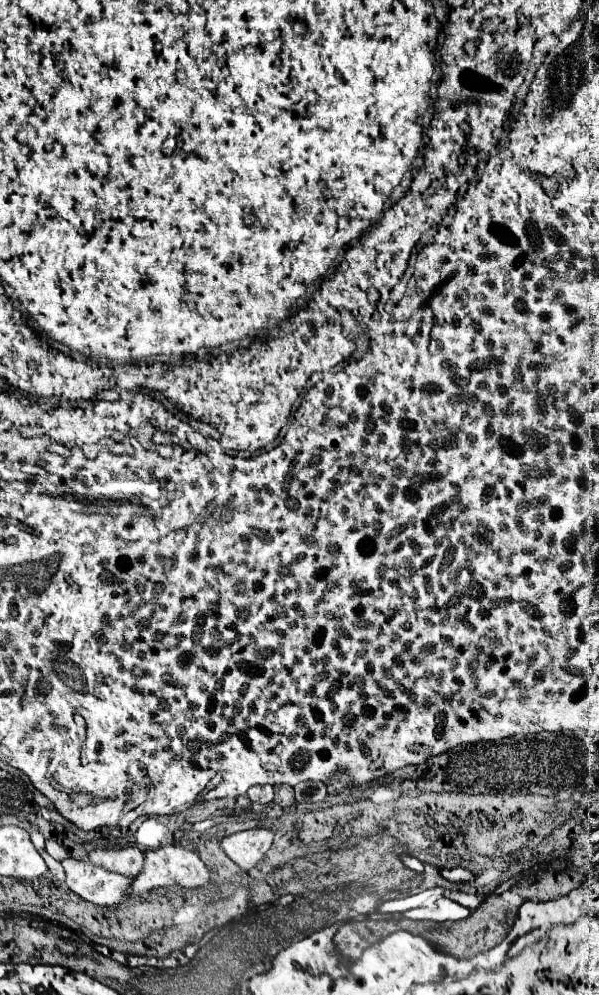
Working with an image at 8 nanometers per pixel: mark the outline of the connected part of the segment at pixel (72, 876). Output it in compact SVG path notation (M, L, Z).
M62 860L66 872L66 886L80 898L94 902L98 906L114 906L130 896L132 878L118 872L110 872L88 860Z

